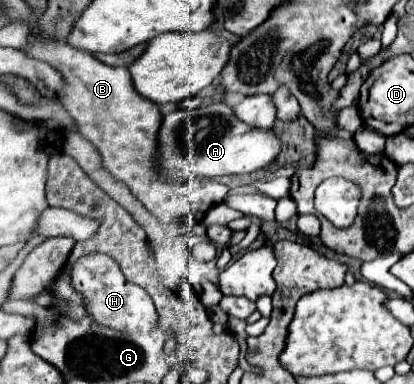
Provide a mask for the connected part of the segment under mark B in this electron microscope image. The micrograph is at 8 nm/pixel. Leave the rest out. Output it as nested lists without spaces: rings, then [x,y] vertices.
[[[33,33],[29,35],[29,43],[31,43],[31,57],[49,63],[51,67],[55,67],[63,75],[63,79],[65,79],[63,107],[67,109],[67,113],[77,123],[79,133],[99,151],[101,161],[103,161],[103,169],[109,171],[113,179],[125,183],[129,187],[129,191],[145,205],[145,209],[155,219],[159,219],[163,225],[175,223],[175,221],[197,221],[209,207],[219,205],[225,199],[229,187],[223,183],[217,183],[211,179],[191,179],[185,183],[165,183],[155,175],[157,131],[161,125],[161,113],[159,113],[155,103],[137,95],[137,91],[133,89],[133,83],[131,83],[131,75],[125,67],[105,65],[97,57],[93,57],[91,53],[87,55],[85,51],[73,49],[63,41],[47,41],[45,37],[33,35]]]

